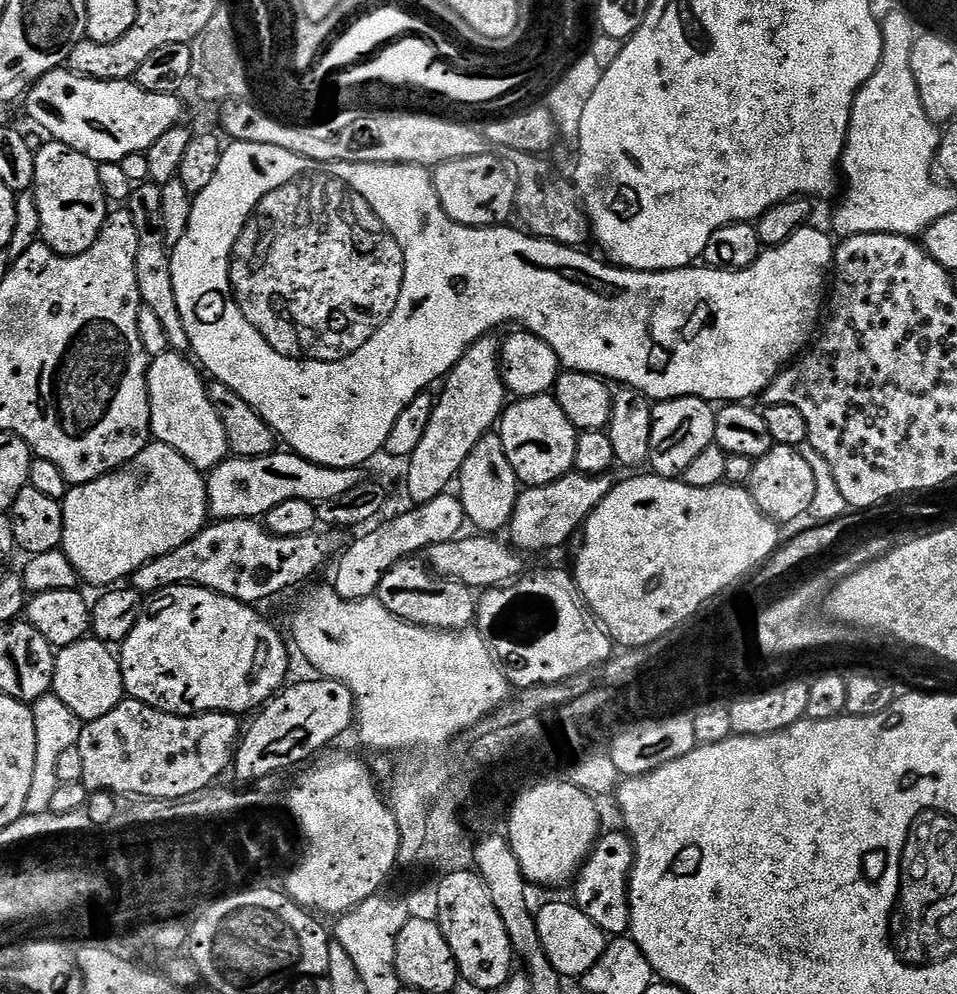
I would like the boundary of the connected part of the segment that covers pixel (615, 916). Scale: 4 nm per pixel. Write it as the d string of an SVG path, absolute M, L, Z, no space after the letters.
M605 831L593 844L587 860L580 866L575 877L576 907L604 931L609 938L624 938L629 935L632 923L630 922L630 902L628 901L628 878L632 875L632 862L636 857L634 845L623 831Z

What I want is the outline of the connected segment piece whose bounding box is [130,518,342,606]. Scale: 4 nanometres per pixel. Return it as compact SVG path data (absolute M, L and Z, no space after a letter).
M256 518L216 520L190 538L190 542L178 546L178 550L170 550L170 554L162 554L142 566L130 577L130 584L141 594L161 592L179 584L193 584L256 606L259 600L268 600L310 579L332 555L331 560L341 551L340 536L336 530L275 536Z

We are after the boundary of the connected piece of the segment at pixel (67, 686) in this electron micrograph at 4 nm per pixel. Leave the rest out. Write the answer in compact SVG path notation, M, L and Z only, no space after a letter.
M85 638L56 652L52 692L81 720L87 722L110 714L125 699L124 679L117 653L103 640Z

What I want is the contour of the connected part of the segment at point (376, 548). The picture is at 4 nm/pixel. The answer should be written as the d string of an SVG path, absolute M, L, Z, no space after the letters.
M447 492L429 503L415 505L410 510L394 516L382 524L371 527L364 536L356 539L339 555L338 566L332 587L347 601L371 599L382 582L382 578L396 564L416 553L427 551L432 545L456 539L463 533L467 518L463 504L457 495Z

